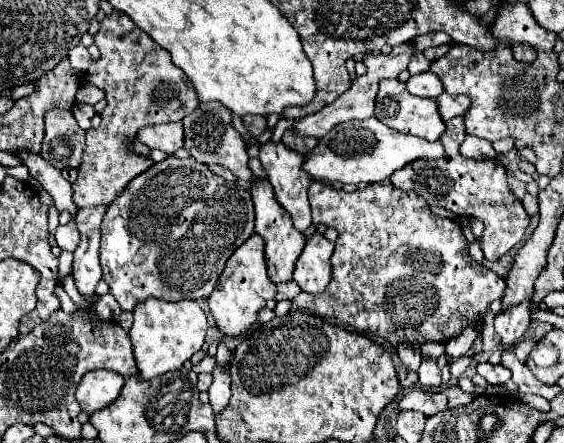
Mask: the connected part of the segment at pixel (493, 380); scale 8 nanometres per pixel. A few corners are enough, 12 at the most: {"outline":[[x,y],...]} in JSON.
{"outline":[[490,362],[478,364],[476,372],[488,384],[504,384],[510,380],[508,368]]}

